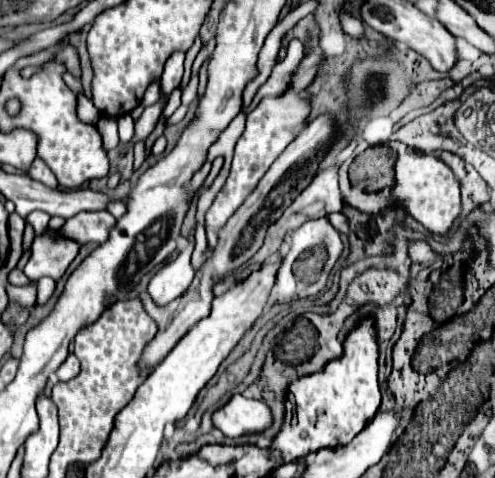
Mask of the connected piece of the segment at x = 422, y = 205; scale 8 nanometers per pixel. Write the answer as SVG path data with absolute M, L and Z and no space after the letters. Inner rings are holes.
M388 141L390 151L396 157L394 165L394 191L406 191L406 211L418 219L428 231L446 235L454 219L460 215L460 183L438 157L422 153L400 141Z

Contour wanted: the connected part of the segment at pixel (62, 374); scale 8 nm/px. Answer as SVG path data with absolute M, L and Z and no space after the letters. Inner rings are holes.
M68 355L68 359L60 365L60 369L56 371L56 377L60 379L60 381L70 381L70 379L74 379L76 375L80 373L80 363L78 363L78 359L76 359L76 355Z

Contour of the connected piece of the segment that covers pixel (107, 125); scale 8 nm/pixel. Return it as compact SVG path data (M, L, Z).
M100 117L96 129L98 129L100 137L102 137L102 149L104 149L106 153L118 147L118 125L116 125L116 119Z

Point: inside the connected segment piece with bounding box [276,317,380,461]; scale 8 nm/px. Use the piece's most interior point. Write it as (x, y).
(329, 408)

